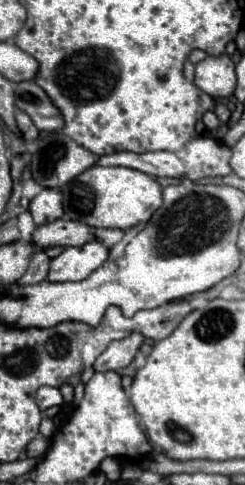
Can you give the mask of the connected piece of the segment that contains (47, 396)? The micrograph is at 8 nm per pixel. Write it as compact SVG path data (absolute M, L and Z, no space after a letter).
M42 386L38 392L36 392L36 402L38 402L38 408L44 412L52 406L60 406L64 402L62 394L58 388L52 388L52 386Z

